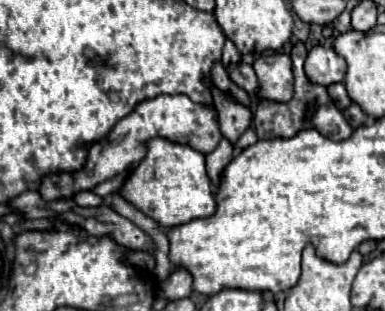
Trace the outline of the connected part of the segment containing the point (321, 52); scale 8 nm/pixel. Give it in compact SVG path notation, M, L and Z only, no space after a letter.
M318 45L318 47L310 49L304 69L306 69L306 75L312 83L328 87L332 83L344 81L346 61L332 47Z

